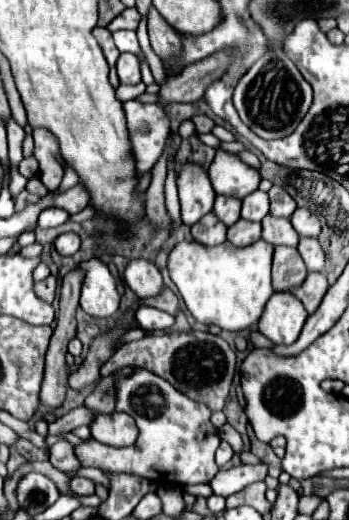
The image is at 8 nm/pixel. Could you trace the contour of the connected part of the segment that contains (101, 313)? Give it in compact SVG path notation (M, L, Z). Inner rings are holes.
M91 258L77 264L83 270L83 286L81 286L81 308L95 318L109 318L117 312L121 296L115 288L115 278L111 276L105 262L99 258Z

